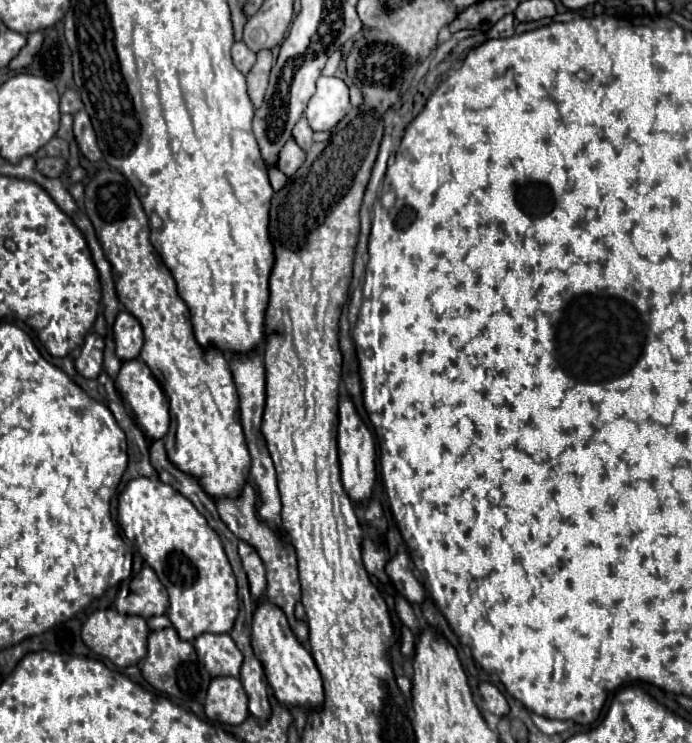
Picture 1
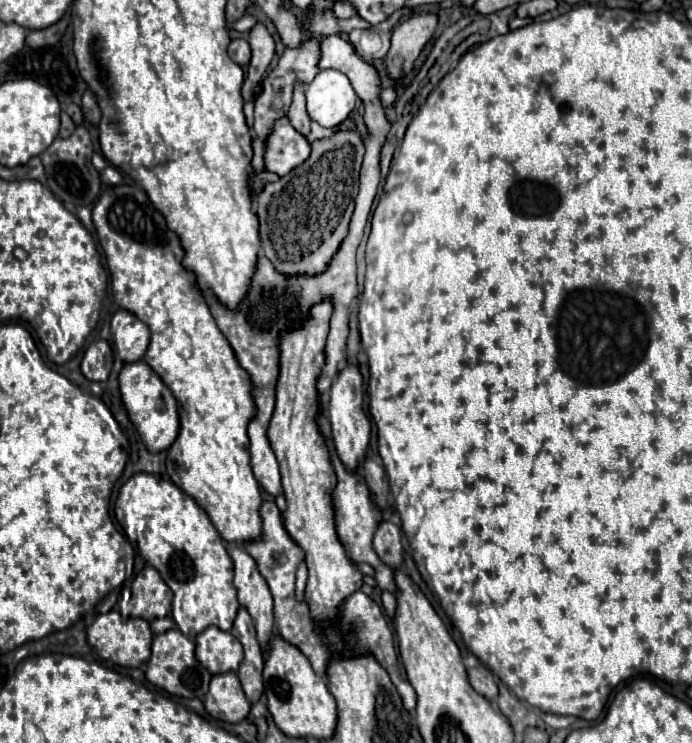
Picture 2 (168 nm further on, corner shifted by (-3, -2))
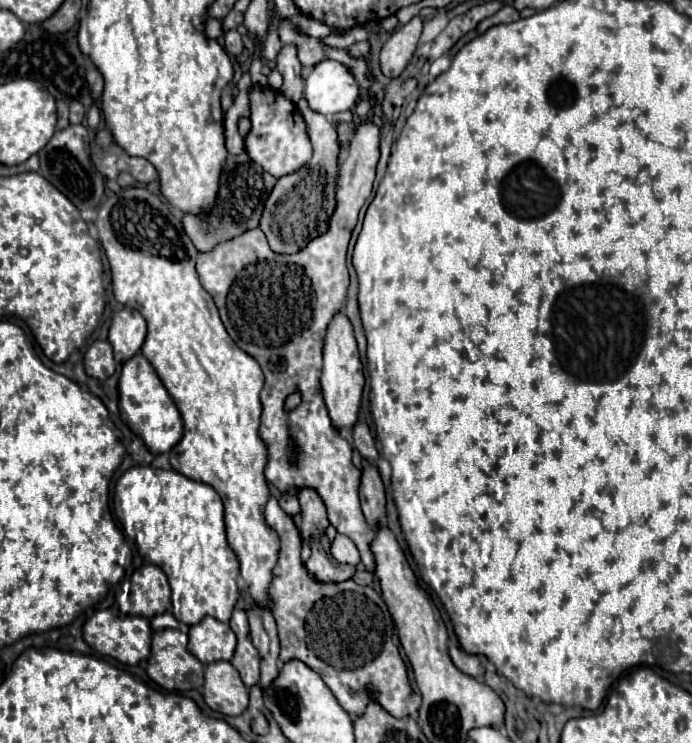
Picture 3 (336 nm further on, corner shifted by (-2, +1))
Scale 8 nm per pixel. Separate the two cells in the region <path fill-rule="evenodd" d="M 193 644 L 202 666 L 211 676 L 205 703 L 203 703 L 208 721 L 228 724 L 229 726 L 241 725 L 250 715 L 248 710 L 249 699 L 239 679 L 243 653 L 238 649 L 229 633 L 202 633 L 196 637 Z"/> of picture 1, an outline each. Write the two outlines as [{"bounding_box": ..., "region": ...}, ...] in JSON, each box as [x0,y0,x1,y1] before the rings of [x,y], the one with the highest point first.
[{"bounding_box":[193,633,243,678],"region":[[[202,633],[196,637],[193,644],[202,666],[211,678],[239,677],[243,653],[229,633]]]},{"bounding_box":[203,677,250,726],"region":[[[239,677],[211,678],[203,703],[208,721],[229,726],[241,725],[250,715],[248,704],[249,699]]]}]

